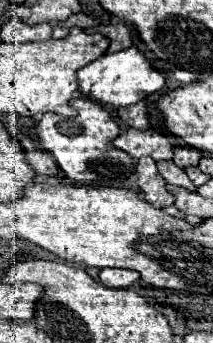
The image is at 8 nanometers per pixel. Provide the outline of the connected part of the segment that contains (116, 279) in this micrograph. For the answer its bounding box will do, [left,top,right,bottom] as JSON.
[99,268,139,288]

